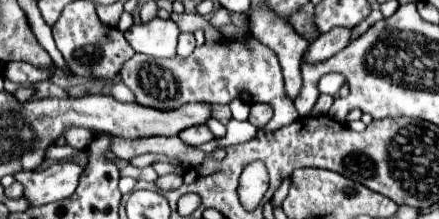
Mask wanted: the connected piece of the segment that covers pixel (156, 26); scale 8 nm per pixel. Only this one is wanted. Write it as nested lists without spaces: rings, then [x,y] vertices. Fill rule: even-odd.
[[[154,17],[146,25],[132,25],[124,35],[136,53],[154,57],[174,57],[178,41],[178,25],[170,19]]]

